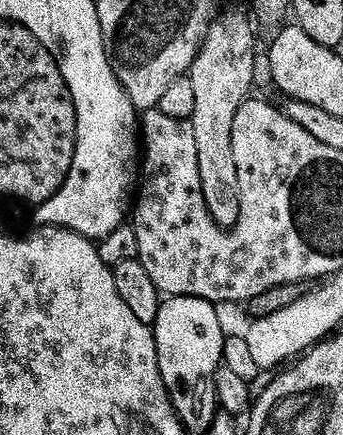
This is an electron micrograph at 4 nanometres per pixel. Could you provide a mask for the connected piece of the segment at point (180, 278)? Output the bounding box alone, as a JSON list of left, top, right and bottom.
[131,107,276,304]

